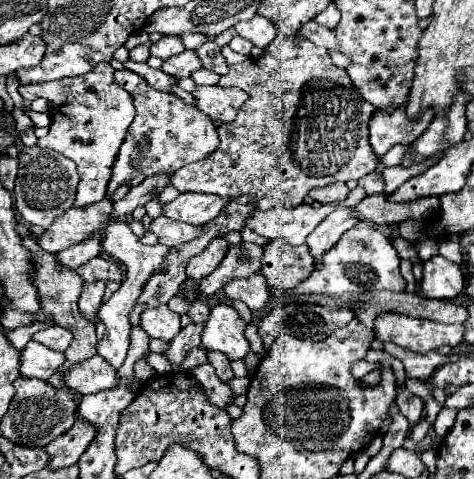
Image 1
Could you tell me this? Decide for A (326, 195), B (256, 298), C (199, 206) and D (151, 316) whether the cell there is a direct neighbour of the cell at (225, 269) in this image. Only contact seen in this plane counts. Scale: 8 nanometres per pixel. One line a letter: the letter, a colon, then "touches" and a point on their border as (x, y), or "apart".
A: apart
B: touches (239, 278)
C: apart
D: apart

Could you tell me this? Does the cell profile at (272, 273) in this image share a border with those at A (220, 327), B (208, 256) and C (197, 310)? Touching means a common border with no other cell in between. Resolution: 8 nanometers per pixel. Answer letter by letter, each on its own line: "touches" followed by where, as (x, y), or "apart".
A: apart
B: apart
C: apart

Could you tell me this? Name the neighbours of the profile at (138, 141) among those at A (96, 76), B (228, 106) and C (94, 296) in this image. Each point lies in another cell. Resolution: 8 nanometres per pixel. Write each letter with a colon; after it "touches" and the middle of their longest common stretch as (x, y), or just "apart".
A: touches (126, 131)
B: touches (203, 112)
C: apart

